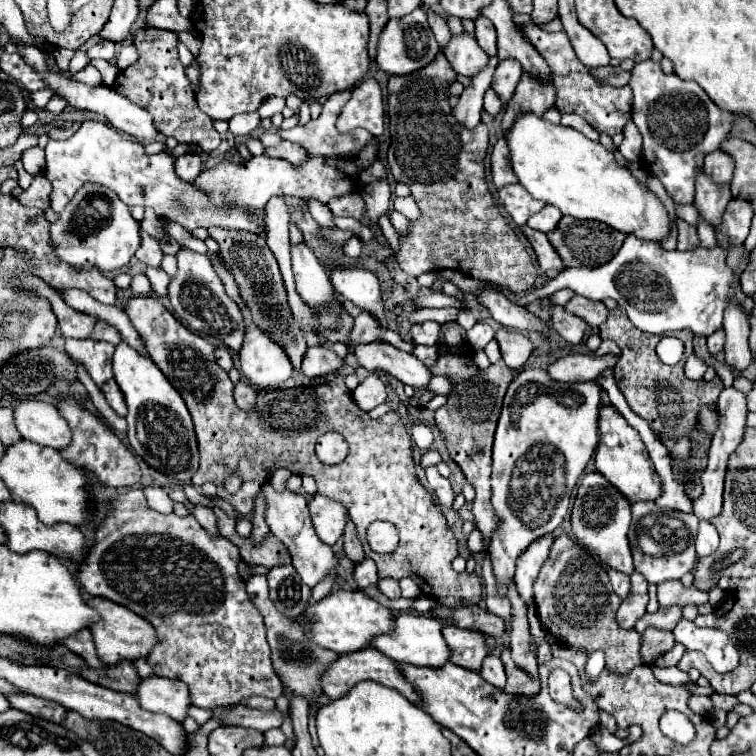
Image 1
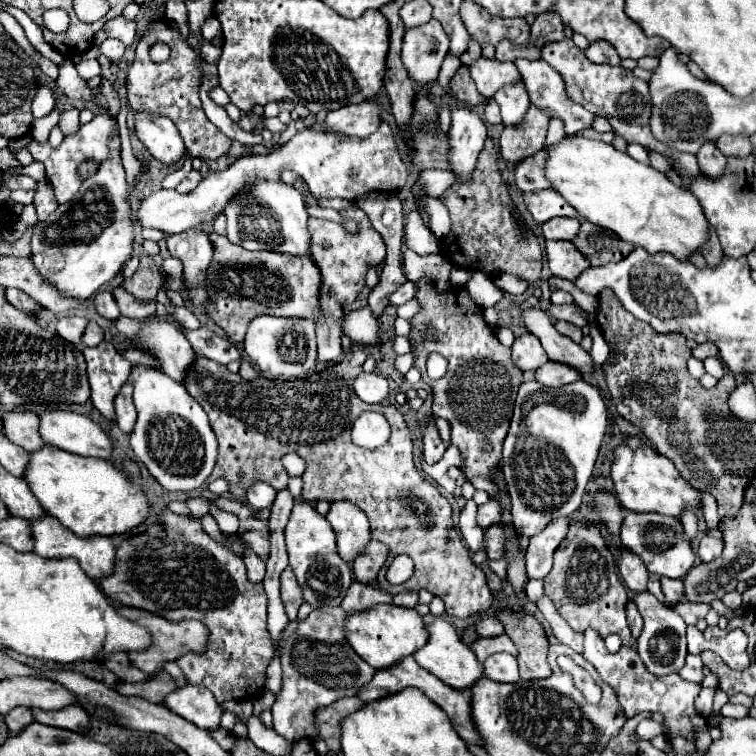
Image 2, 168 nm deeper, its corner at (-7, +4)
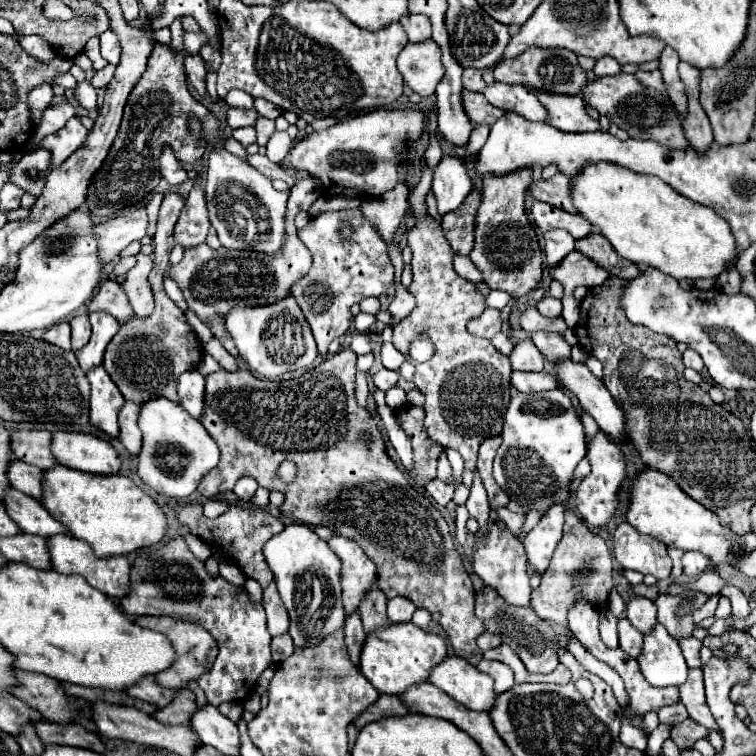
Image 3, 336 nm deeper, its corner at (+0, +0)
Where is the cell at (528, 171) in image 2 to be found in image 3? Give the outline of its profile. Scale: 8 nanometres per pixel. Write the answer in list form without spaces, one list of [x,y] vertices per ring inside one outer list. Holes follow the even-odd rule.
[[[556,173],[550,181],[540,179],[534,187],[530,187],[530,195],[538,201],[560,207],[568,213],[578,213],[578,209],[572,203],[572,197],[570,197],[570,187],[572,187],[572,179],[562,173]]]

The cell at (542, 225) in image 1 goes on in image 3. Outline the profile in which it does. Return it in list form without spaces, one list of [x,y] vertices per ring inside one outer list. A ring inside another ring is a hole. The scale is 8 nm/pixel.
[[[546,231],[546,263],[548,267],[556,267],[568,253],[574,251],[574,239],[568,235],[568,231]]]

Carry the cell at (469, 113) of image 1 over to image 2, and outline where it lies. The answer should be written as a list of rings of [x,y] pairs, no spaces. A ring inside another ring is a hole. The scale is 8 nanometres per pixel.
[[[459,105],[451,111],[451,129],[449,129],[449,143],[451,143],[451,165],[453,173],[459,181],[469,181],[475,159],[483,149],[487,139],[487,125],[475,113],[473,107]]]

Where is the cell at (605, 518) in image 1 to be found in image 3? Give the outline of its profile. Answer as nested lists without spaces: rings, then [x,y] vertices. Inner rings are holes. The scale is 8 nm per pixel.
[[[632,597],[632,601],[626,607],[626,619],[642,633],[652,633],[652,627],[656,627],[656,605],[650,599],[644,597]]]

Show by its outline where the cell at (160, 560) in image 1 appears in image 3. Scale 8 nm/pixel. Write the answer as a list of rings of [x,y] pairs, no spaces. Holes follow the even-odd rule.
[[[182,537],[172,539],[164,547],[144,551],[144,557],[136,559],[132,573],[130,573],[130,579],[132,579],[130,593],[124,599],[120,599],[122,611],[126,611],[128,615],[156,615],[156,617],[168,615],[168,617],[178,617],[184,621],[194,621],[194,623],[206,627],[206,631],[218,641],[220,653],[214,661],[214,667],[198,679],[198,685],[204,689],[204,693],[212,705],[218,707],[224,701],[242,703],[242,701],[246,701],[248,695],[254,693],[256,679],[272,663],[270,635],[268,635],[268,629],[264,627],[264,607],[262,605],[254,605],[248,599],[248,593],[244,589],[240,591],[240,587],[230,585],[222,577],[216,577],[216,579],[208,577],[204,563],[200,563],[192,555],[192,551],[188,549],[188,545]]]

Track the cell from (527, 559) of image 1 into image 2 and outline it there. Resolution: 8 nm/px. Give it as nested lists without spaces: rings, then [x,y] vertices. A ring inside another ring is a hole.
[[[555,519],[539,535],[529,539],[527,547],[527,573],[529,579],[543,579],[553,565],[553,551],[567,535],[569,519]]]

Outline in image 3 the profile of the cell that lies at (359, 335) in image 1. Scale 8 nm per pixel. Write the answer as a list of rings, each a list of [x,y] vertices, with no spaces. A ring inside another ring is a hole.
[[[400,181],[392,191],[386,191],[376,199],[366,199],[360,209],[364,211],[364,215],[368,215],[368,219],[372,219],[372,223],[388,243],[398,231],[398,225],[408,209],[408,185]]]

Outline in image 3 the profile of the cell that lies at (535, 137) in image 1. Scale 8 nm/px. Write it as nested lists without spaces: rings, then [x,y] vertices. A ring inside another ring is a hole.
[[[596,163],[580,171],[578,177],[572,177],[572,199],[584,219],[592,223],[596,231],[600,231],[614,249],[628,261],[638,267],[656,267],[662,273],[674,279],[712,279],[730,269],[732,259],[738,257],[736,239],[730,231],[730,225],[712,209],[692,203],[680,193],[672,191],[664,181],[650,175],[636,175],[632,171],[624,171],[612,163]]]

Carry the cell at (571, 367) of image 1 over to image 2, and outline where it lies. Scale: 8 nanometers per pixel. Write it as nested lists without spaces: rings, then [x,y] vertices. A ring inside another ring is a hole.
[[[547,361],[543,367],[535,371],[535,379],[547,387],[561,387],[581,379],[581,373],[571,365],[559,361]]]

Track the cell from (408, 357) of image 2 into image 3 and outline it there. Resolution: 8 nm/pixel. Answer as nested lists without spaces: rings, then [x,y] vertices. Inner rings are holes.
[[[380,369],[380,371],[376,371],[376,373],[372,375],[372,381],[374,381],[374,385],[376,385],[378,389],[382,389],[382,391],[388,391],[390,387],[394,387],[394,385],[396,385],[398,377],[400,377],[400,373],[398,373],[398,371]]]

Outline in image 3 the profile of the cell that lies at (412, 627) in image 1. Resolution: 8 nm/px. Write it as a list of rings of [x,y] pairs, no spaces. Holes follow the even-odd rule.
[[[456,655],[446,657],[432,669],[430,683],[472,711],[488,713],[496,703],[494,679]]]

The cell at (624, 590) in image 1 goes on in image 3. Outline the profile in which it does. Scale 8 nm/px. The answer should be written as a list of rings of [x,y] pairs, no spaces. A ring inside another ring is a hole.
[[[656,625],[652,635],[644,637],[644,649],[638,659],[646,681],[654,687],[682,685],[688,677],[688,667],[678,647],[678,641]]]

